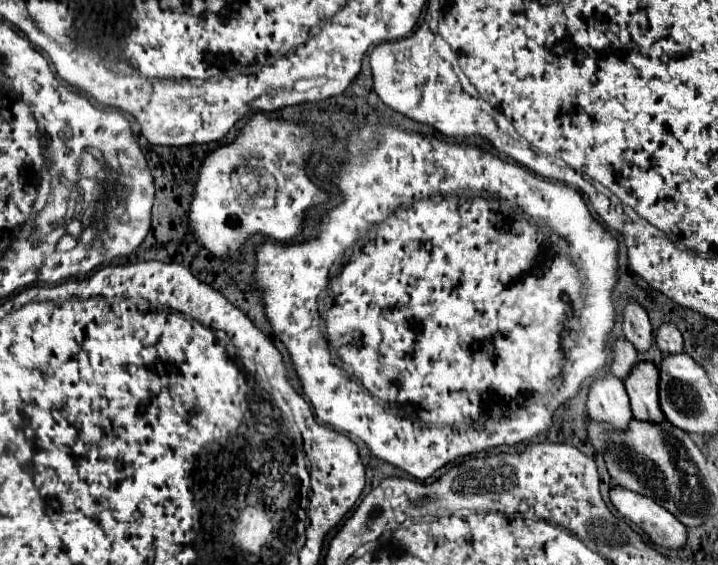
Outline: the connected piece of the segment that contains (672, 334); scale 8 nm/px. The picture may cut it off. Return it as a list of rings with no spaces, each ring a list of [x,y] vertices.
[[[665,323],[659,327],[657,333],[657,347],[665,353],[665,355],[675,355],[675,353],[683,353],[683,337],[679,333],[679,329],[671,323]]]

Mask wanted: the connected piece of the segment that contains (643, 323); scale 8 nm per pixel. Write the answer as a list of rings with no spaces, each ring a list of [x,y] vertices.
[[[629,299],[623,311],[623,333],[625,333],[625,339],[629,339],[629,343],[633,343],[633,347],[639,353],[649,351],[653,343],[653,327],[643,307],[633,303],[633,299]]]

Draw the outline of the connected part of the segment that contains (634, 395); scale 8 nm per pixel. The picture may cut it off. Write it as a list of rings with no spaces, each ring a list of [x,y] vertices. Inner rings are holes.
[[[639,363],[625,381],[633,417],[647,423],[663,423],[665,415],[659,407],[659,369],[653,363]]]

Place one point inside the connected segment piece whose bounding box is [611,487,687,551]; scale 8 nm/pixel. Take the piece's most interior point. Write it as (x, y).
(663, 530)

